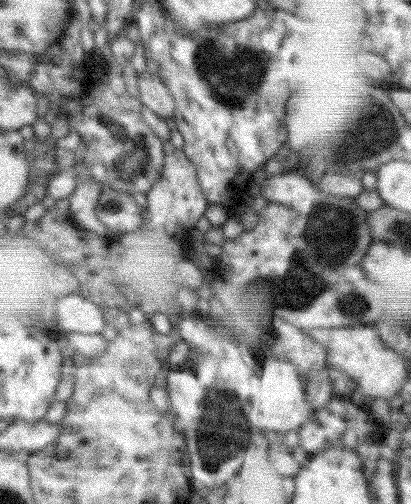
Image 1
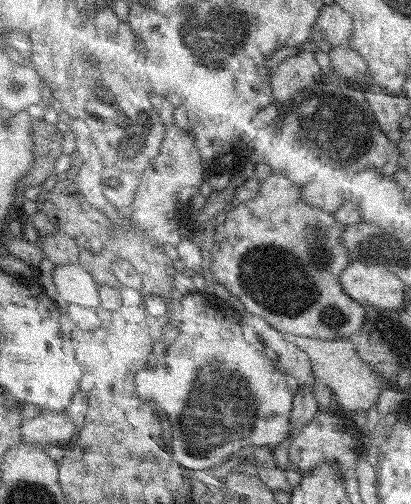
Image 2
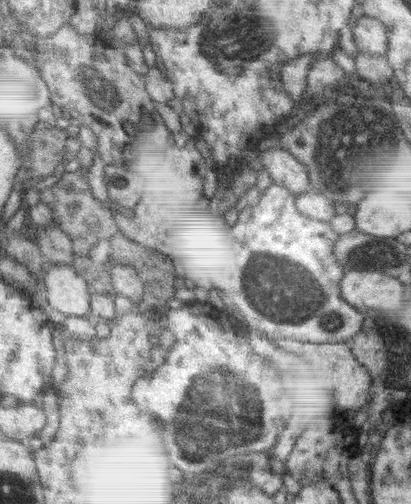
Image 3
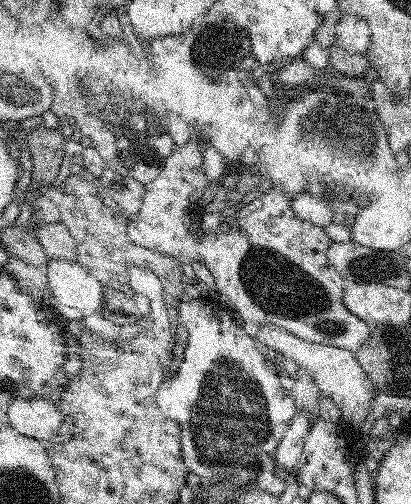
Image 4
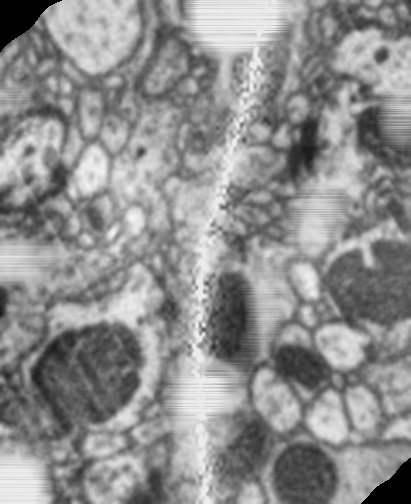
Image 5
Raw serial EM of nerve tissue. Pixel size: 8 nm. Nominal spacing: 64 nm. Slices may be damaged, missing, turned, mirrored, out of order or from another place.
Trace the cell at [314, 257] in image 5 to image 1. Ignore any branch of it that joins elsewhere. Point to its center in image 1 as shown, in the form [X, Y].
[291, 188]

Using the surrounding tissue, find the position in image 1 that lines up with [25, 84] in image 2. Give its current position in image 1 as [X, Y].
[21, 104]

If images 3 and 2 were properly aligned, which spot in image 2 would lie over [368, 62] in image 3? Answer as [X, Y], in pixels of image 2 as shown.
[338, 53]

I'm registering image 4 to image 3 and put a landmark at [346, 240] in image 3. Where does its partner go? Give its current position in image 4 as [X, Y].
[351, 249]

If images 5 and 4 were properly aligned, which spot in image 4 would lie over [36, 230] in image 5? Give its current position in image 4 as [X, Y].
[86, 365]

